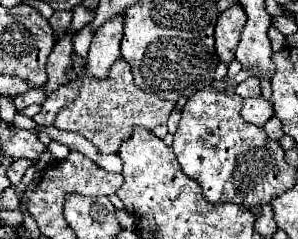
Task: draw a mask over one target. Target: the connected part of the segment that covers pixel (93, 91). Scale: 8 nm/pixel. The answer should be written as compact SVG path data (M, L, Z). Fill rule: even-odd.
M116 59L106 79L94 79L90 75L82 77L78 97L58 111L54 127L60 131L80 133L90 143L94 143L100 153L118 153L120 143L132 133L134 127L154 129L156 125L166 123L174 105L176 103L170 99L162 99L160 95L140 89L134 83L130 65L124 59Z

